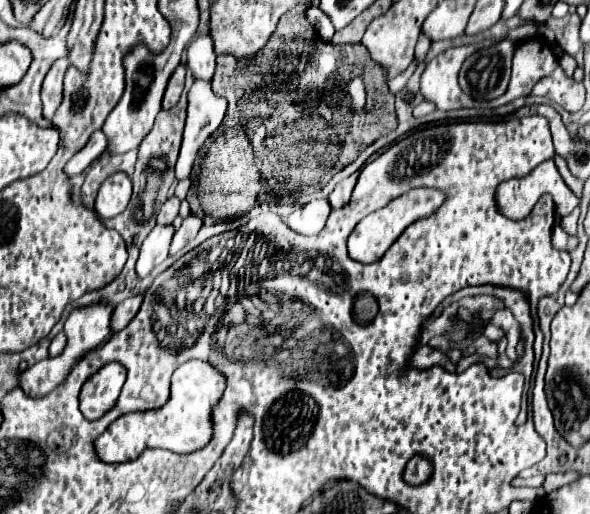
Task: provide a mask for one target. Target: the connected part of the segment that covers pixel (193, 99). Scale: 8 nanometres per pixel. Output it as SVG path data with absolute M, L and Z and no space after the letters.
M195 80L187 94L187 122L183 144L175 166L177 180L189 178L193 160L203 142L219 128L227 110L227 102L211 90L211 82Z

